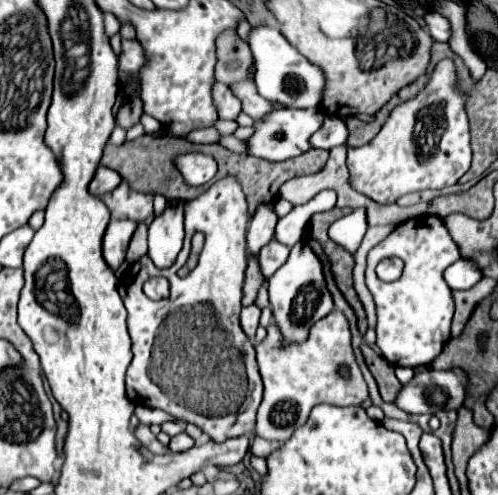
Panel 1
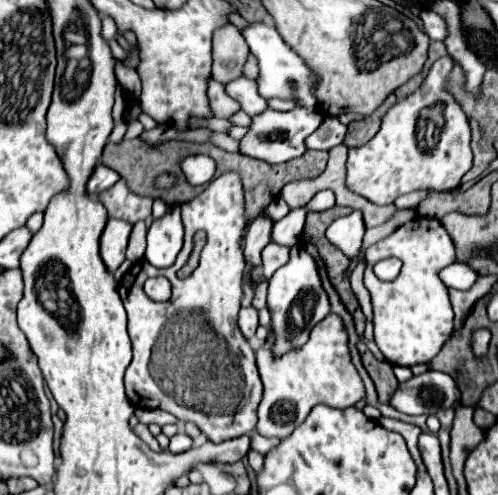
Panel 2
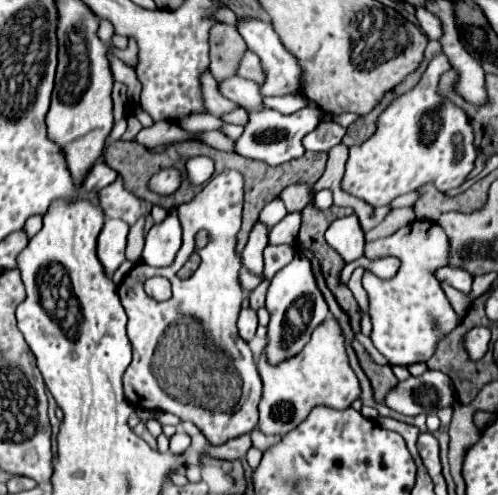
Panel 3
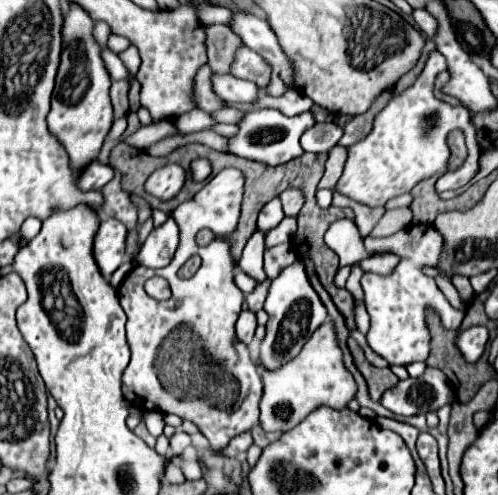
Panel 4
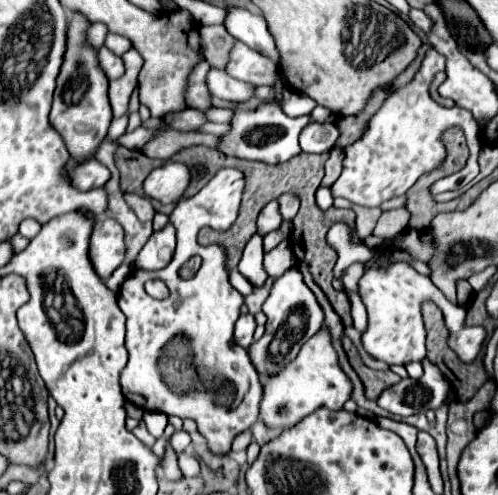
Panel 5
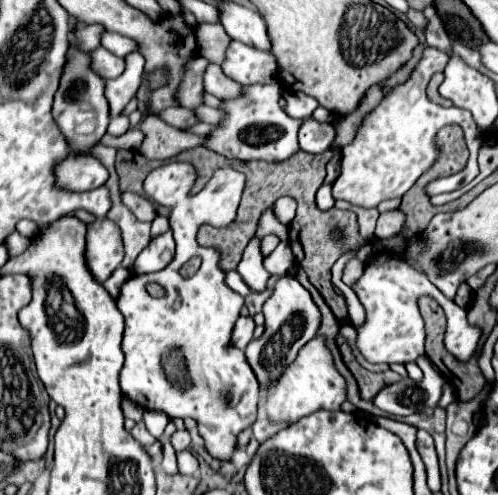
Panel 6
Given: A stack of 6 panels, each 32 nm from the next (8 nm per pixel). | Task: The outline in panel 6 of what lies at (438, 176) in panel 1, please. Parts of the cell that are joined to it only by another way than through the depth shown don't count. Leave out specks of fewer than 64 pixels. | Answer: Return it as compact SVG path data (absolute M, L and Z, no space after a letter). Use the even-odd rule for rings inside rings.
M426 46L410 78L404 84L392 88L388 94L384 94L380 106L376 106L372 112L368 112L368 116L364 116L360 128L356 130L354 140L340 150L342 156L340 178L336 178L336 182L332 184L332 194L336 200L346 200L362 208L376 208L382 200L404 196L418 180L418 176L434 164L438 156L438 148L434 146L434 136L442 126L448 124L458 124L464 130L464 140L470 150L470 158L462 172L434 180L432 182L434 194L458 190L478 176L476 156L482 146L482 138L472 114L456 106L442 108L438 104L432 104L426 96L426 86L430 76L434 72L444 72L444 68L446 68L446 54Z

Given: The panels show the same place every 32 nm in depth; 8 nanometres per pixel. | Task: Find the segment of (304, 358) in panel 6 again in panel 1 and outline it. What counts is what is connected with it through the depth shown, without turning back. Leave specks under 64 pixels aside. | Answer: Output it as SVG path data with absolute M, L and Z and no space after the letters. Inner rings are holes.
M332 310L326 318L318 320L310 328L310 336L302 344L290 344L282 348L280 332L272 322L268 326L268 336L256 348L258 368L264 382L264 398L258 408L256 434L266 440L286 442L294 430L304 424L310 416L310 410L316 404L332 406L356 406L368 400L366 382L354 360L350 346L350 328L342 312ZM346 366L346 374L340 368Z

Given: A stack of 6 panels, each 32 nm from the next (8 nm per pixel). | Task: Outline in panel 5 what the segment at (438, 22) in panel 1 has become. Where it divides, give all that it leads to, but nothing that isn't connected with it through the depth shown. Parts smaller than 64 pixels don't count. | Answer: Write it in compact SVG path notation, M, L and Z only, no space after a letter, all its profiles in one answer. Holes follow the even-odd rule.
M410 10L410 12L408 12L408 18L414 22L414 26L418 26L418 28L424 30L424 32L428 32L430 26L432 26L432 20L430 20L422 10Z

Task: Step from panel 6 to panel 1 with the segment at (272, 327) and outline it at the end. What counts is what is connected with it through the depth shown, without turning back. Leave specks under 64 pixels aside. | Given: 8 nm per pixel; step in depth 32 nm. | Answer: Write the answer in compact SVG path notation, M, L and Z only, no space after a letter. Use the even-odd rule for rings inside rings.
M298 242L290 250L288 262L272 276L272 280L268 280L268 284L270 284L268 298L270 298L272 316L276 326L280 328L280 334L284 336L284 346L294 342L296 344L304 342L308 338L310 326L332 312L332 298L330 298L330 292L326 290L322 264L312 254L306 242Z

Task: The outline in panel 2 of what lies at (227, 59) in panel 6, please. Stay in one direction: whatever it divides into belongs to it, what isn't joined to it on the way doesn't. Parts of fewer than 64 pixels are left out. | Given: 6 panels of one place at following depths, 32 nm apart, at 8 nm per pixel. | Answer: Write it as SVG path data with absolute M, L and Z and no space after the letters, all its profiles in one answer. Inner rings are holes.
M252 54L248 56L248 60L242 66L242 76L252 78L252 80L258 80L258 64L256 64L256 58Z

